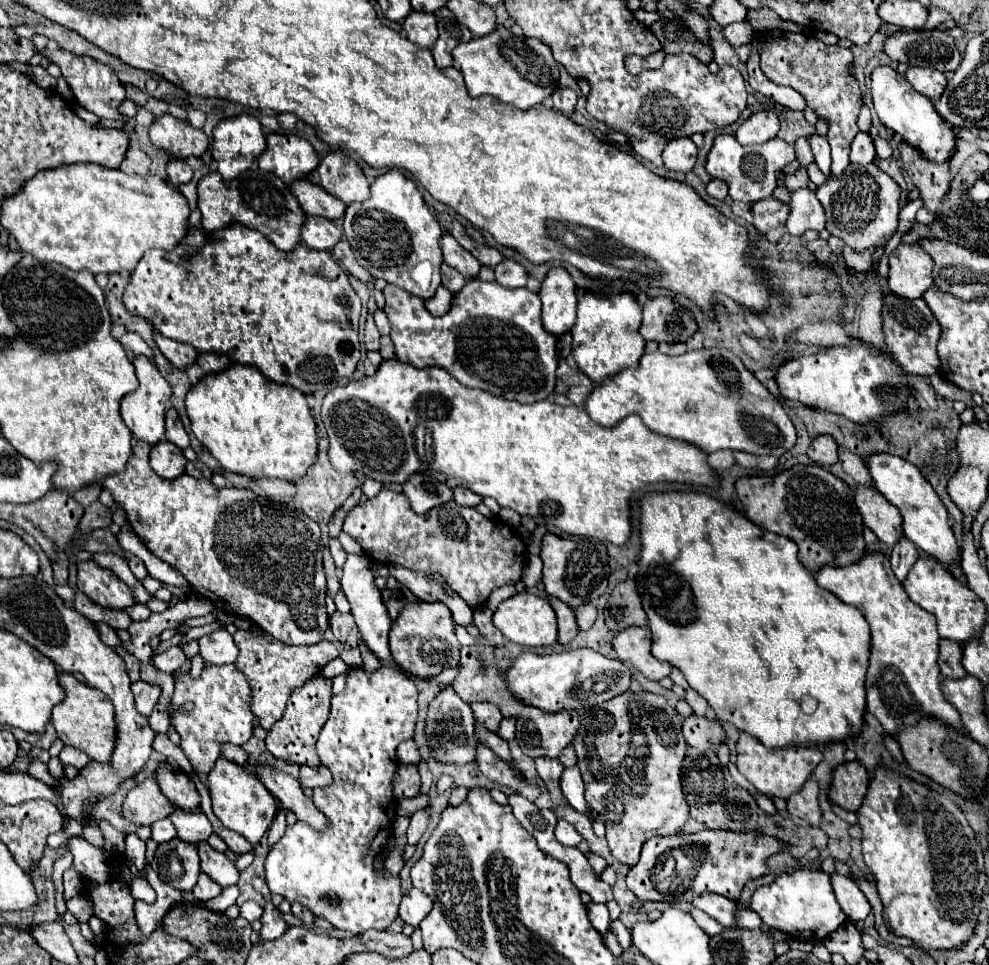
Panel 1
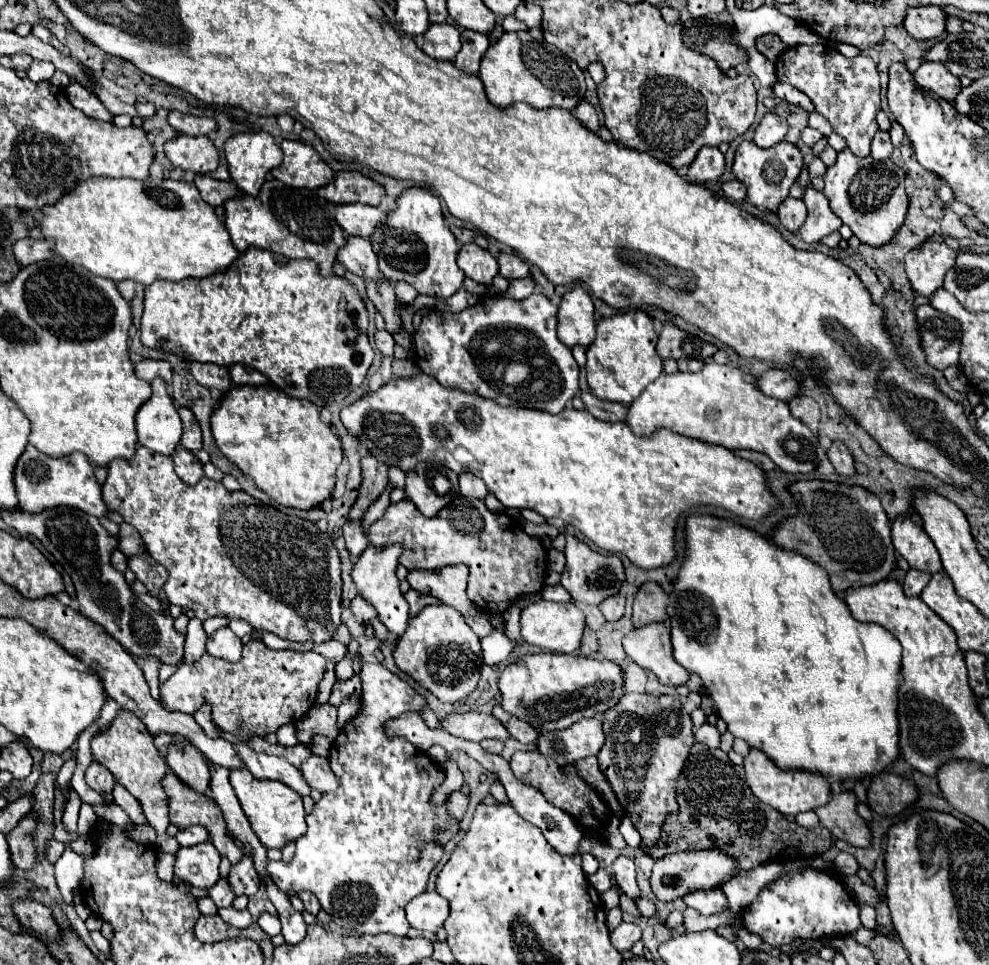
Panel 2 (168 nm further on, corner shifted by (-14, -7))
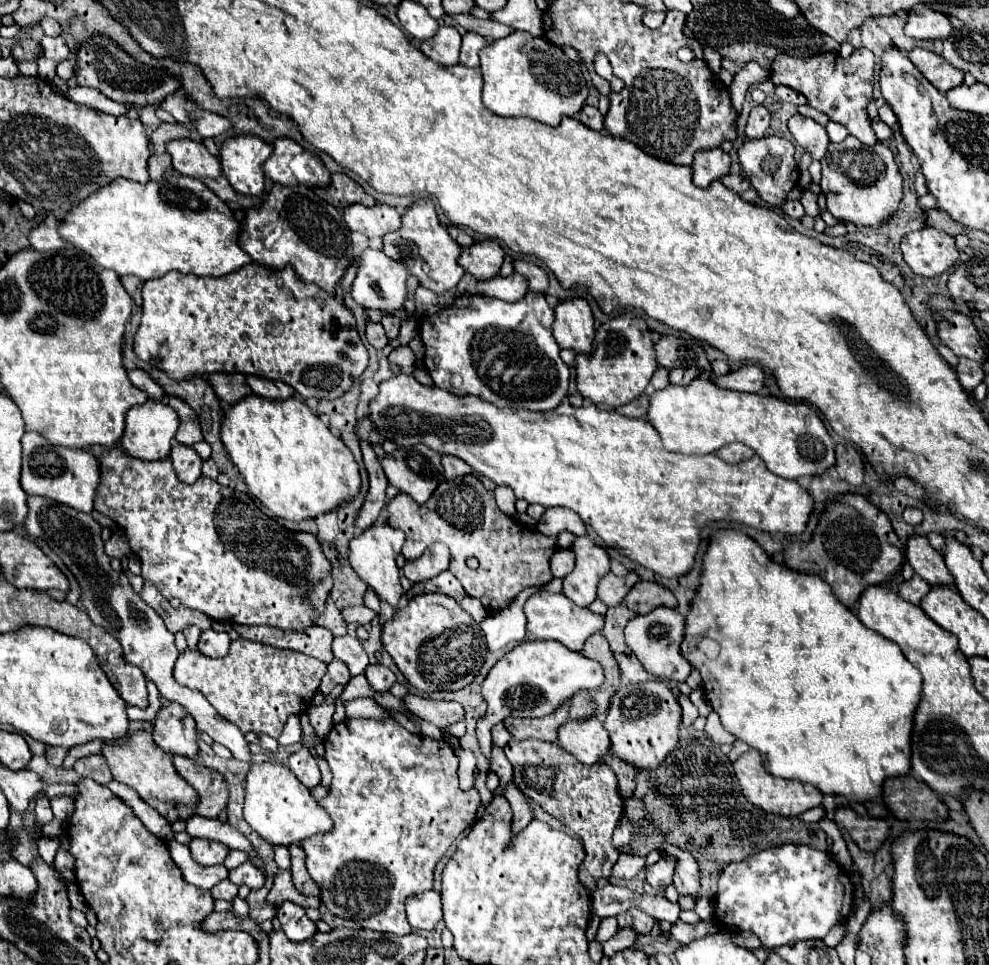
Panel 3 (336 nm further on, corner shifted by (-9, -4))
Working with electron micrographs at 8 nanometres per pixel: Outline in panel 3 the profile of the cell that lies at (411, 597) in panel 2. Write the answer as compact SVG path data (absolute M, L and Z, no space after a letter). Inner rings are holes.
M442 572L438 574L438 578L432 578L430 582L420 582L420 584L414 584L408 592L406 592L406 598L414 598L414 596L420 596L420 594L428 594L428 592L438 592L438 594L446 594L450 598L454 598L456 602L460 602L466 592L462 590L462 584L450 574L450 572Z

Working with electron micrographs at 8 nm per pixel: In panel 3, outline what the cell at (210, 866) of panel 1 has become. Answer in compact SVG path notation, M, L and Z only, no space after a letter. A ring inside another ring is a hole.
M244 862L242 866L238 866L236 870L232 870L232 872L230 872L228 880L230 880L230 882L234 882L236 886L246 884L248 888L258 890L258 888L262 888L262 886L264 886L266 876L264 876L264 874L262 874L262 870L258 870L252 862Z

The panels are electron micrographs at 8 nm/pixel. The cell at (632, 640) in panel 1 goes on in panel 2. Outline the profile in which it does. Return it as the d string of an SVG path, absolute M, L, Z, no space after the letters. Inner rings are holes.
M665 623L633 629L623 637L623 649L639 667L653 671L663 685L679 687L689 681L689 671L673 657L671 627Z

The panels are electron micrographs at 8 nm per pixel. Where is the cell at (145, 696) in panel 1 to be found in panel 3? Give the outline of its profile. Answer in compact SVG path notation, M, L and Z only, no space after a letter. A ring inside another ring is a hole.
M234 640L224 658L212 660L198 650L184 650L178 656L174 678L178 684L204 694L222 718L236 724L242 734L264 732L278 738L290 714L302 714L310 708L310 698L318 690L326 664L318 658L280 650L250 640Z

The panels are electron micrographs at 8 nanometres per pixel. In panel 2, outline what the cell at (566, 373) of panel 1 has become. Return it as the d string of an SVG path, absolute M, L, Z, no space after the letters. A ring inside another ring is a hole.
M585 391L581 393L581 399L587 407L587 411L601 419L601 421L625 421L627 419L627 407L623 403L611 403L611 401L601 401L593 393Z

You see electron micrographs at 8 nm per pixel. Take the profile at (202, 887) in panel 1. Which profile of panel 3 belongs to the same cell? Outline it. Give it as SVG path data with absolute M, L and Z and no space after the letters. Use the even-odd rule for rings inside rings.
M226 880L226 882L220 882L220 884L216 884L212 890L212 896L216 898L216 900L234 900L236 898L236 894L238 894L238 886L234 886L230 880Z

